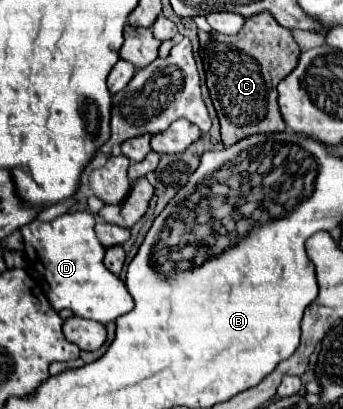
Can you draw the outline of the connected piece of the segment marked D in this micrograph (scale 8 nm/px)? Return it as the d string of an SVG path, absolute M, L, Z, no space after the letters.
M66 212L52 222L34 220L20 232L24 238L24 254L30 262L36 262L36 266L42 266L44 270L44 278L48 282L46 296L56 312L70 308L76 316L108 324L132 310L134 302L126 290L126 284L102 264L106 248L94 234L92 212Z

